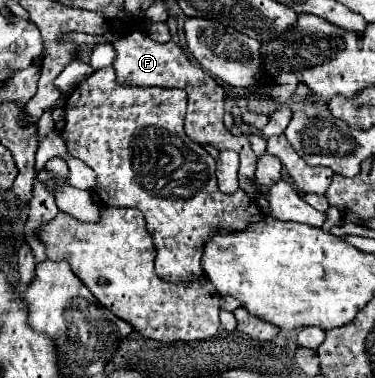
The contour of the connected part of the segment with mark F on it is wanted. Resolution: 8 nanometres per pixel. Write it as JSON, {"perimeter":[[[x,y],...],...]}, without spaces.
{"perimeter":[[[133,31],[119,37],[117,41],[113,41],[115,47],[115,73],[119,83],[123,85],[141,85],[141,87],[179,87],[187,91],[187,99],[189,99],[189,109],[187,109],[187,117],[185,117],[185,133],[189,135],[189,139],[193,139],[195,143],[199,143],[201,147],[211,145],[219,151],[231,149],[237,151],[241,157],[241,169],[239,169],[239,183],[241,189],[245,189],[251,197],[253,191],[259,191],[257,185],[251,185],[251,179],[255,177],[255,155],[249,147],[247,137],[243,135],[233,135],[225,125],[223,125],[223,113],[225,113],[225,93],[223,87],[203,69],[195,69],[191,65],[191,61],[187,59],[187,55],[181,51],[179,45],[175,45],[173,41],[167,43],[157,43],[149,37],[143,35],[141,31]]]}

